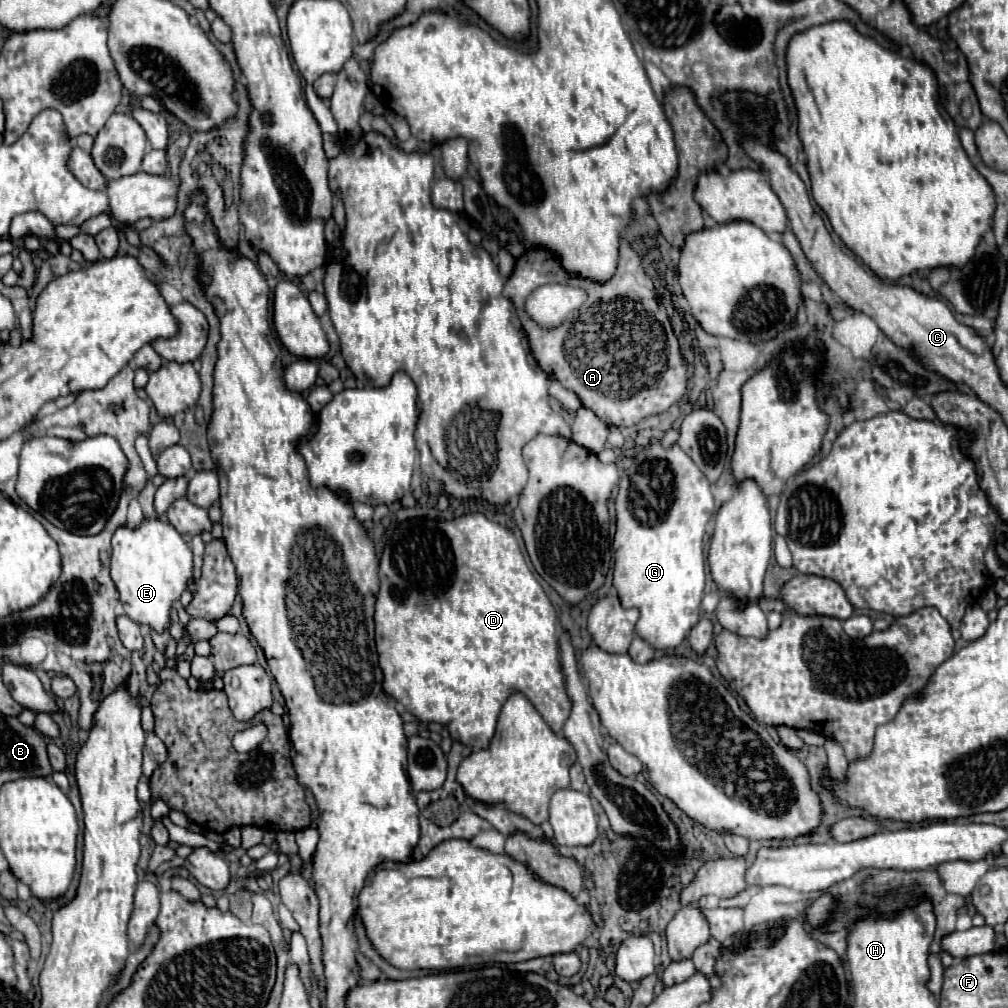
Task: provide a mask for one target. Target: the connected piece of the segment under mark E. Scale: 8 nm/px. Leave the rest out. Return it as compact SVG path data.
M145 518L137 528L119 526L113 534L111 580L115 582L125 614L147 624L157 632L169 628L169 610L175 600L187 590L187 580L193 572L193 554L181 534L159 518Z

